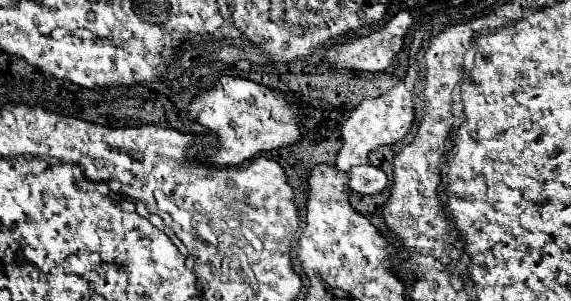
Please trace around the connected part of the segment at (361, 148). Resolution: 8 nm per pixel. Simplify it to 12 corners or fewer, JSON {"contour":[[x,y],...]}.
{"contour":[[403,84],[363,100],[341,128],[335,166],[367,164],[377,146],[411,130]]}

